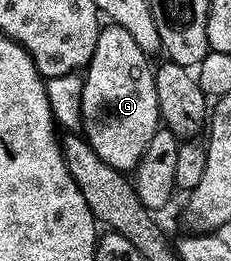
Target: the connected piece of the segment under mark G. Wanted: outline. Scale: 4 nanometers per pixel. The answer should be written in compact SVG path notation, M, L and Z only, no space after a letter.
M106 24L99 29L92 60L84 68L81 133L104 164L123 172L133 171L148 140L160 129L155 67L150 62L125 28Z

